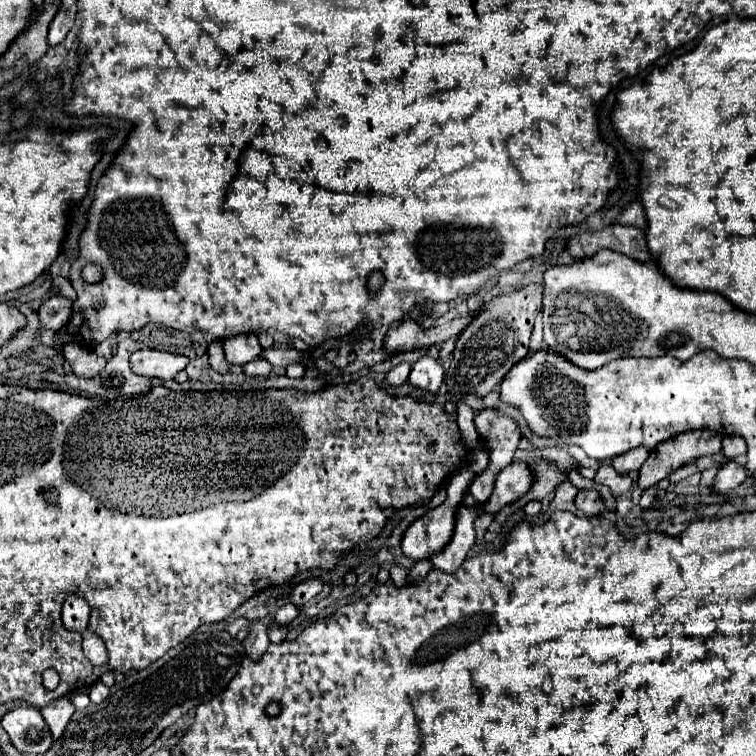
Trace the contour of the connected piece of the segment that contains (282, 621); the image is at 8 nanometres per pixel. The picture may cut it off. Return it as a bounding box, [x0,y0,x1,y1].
[276,605,298,625]

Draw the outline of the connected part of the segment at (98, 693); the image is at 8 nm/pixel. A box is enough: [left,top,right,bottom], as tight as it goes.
[88,681,108,703]

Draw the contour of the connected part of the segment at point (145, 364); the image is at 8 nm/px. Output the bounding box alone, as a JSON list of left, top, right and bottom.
[130,349,188,379]

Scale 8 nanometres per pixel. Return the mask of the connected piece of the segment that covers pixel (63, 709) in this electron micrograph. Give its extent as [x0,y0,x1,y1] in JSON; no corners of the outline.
[40,697,74,739]

